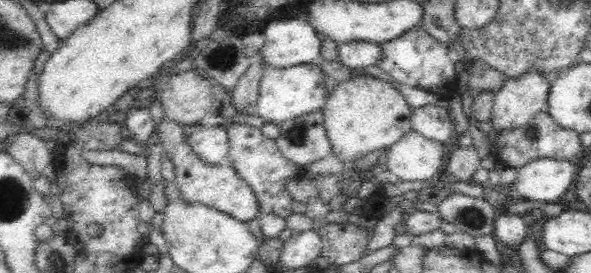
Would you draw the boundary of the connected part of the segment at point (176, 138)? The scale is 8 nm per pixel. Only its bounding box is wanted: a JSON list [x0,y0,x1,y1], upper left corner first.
[158,119,259,222]

